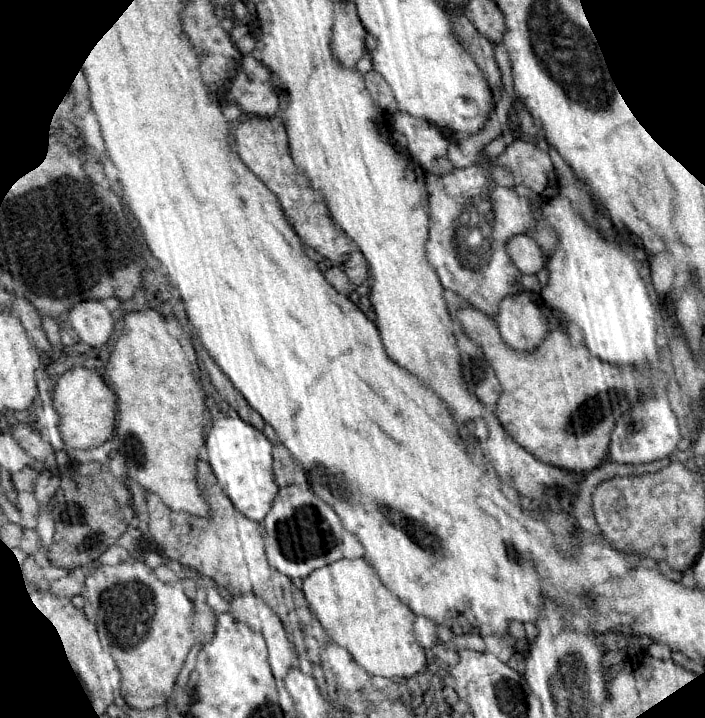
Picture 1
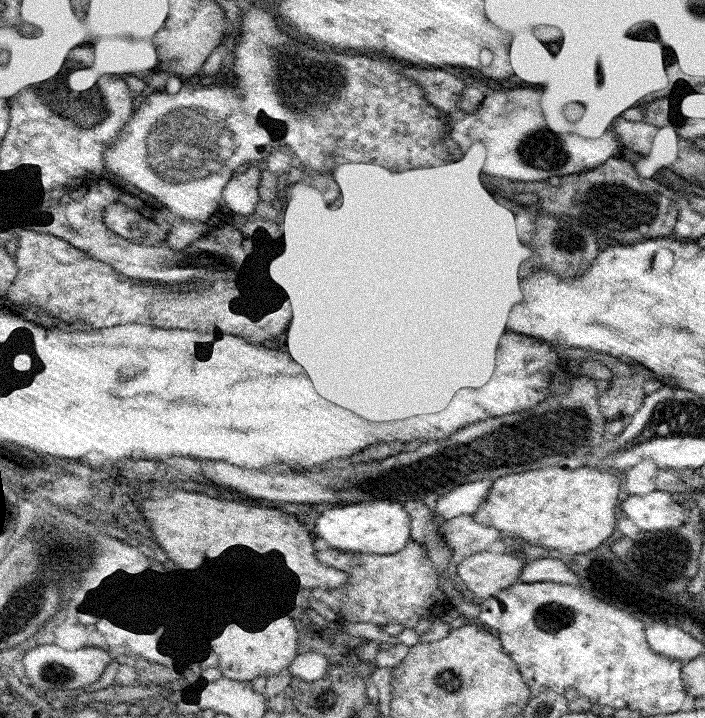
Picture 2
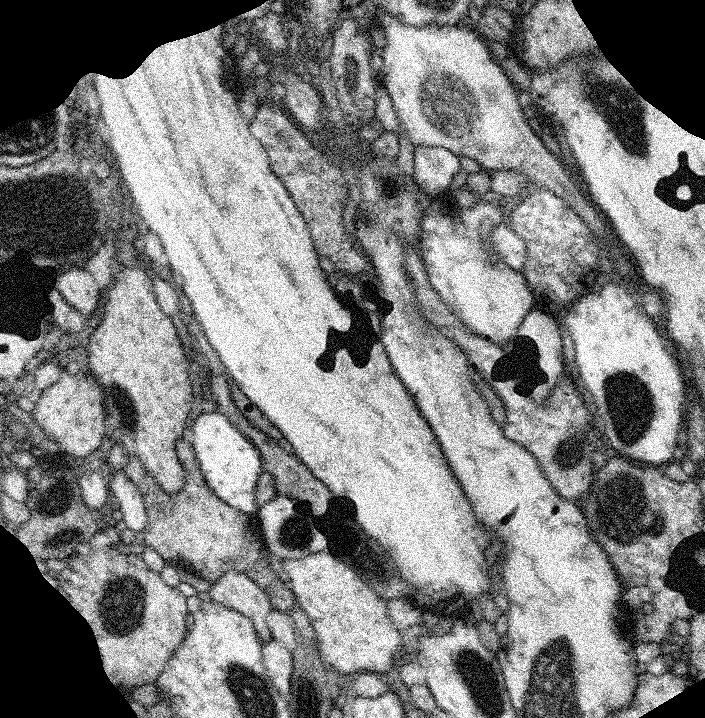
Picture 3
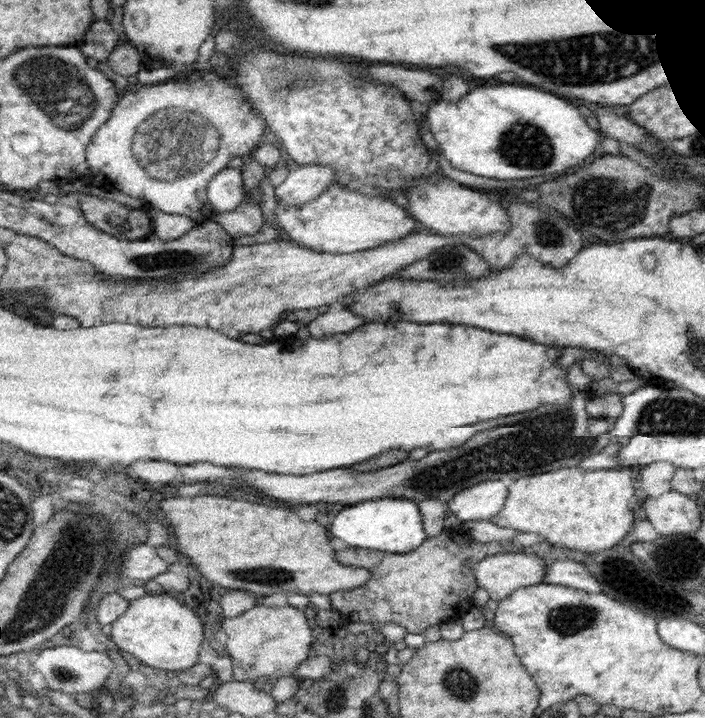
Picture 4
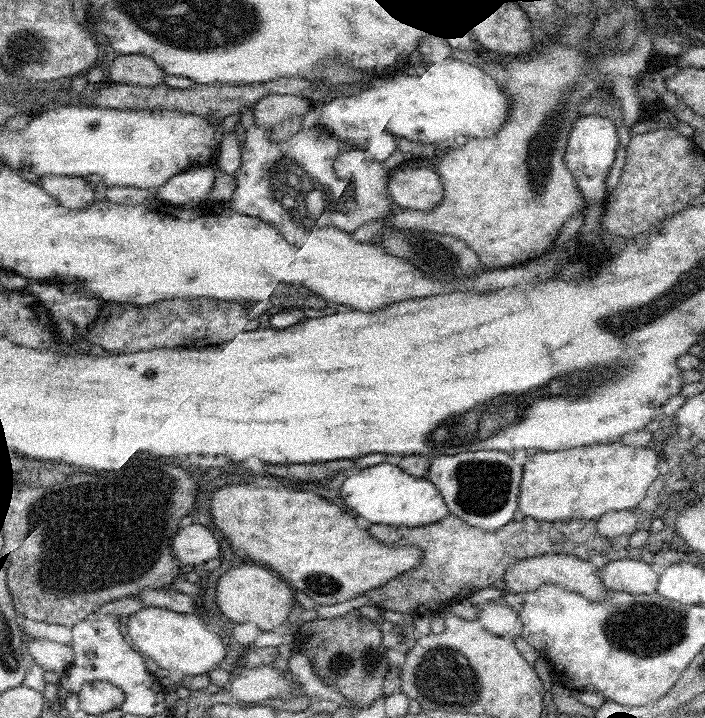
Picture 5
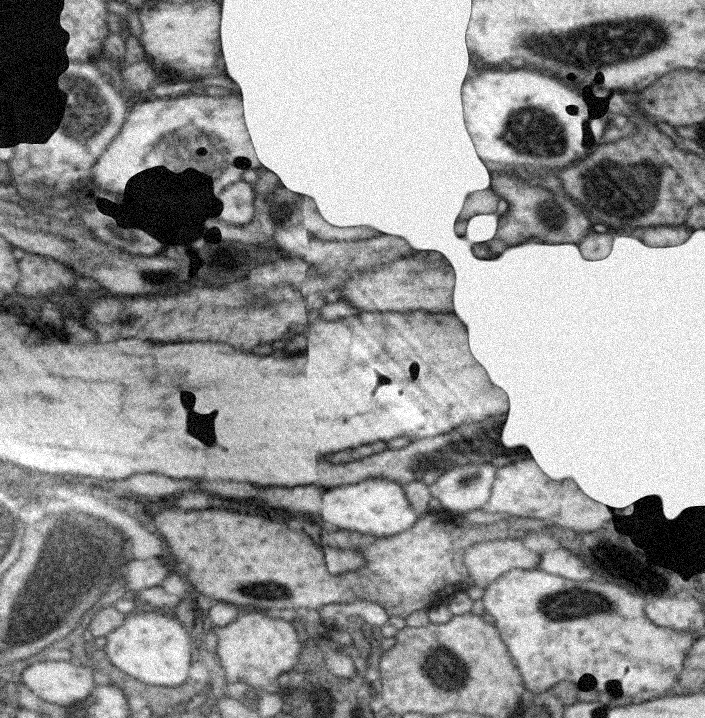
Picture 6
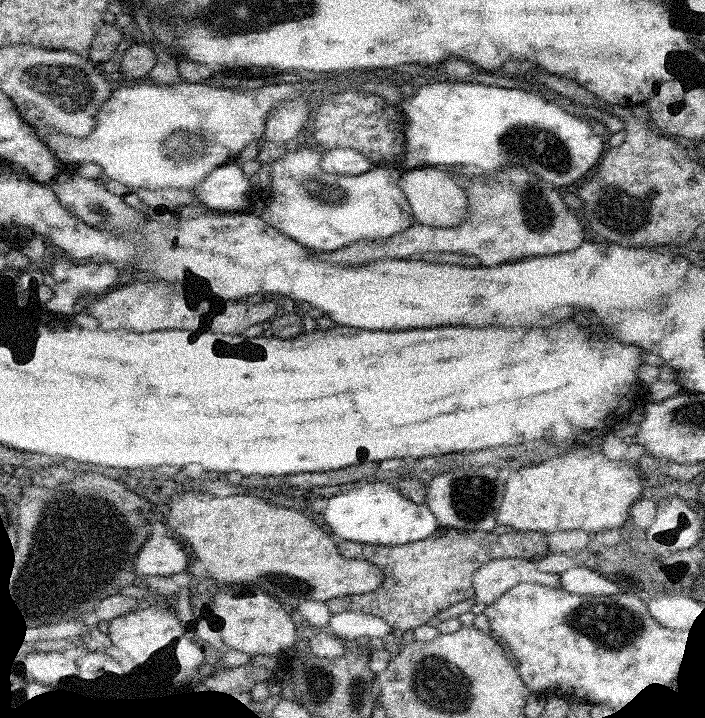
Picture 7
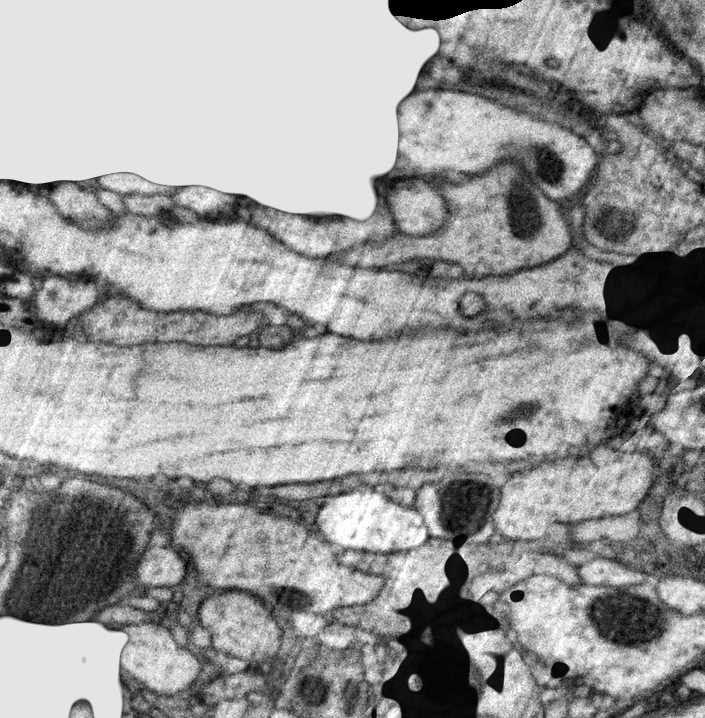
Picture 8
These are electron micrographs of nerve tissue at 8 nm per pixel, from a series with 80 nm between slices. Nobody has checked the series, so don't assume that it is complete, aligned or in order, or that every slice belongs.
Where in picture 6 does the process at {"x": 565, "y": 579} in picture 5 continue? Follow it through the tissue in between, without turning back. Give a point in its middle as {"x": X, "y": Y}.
{"x": 487, "y": 561}

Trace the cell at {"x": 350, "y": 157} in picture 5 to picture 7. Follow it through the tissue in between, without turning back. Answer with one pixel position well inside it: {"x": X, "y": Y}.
{"x": 346, "y": 162}

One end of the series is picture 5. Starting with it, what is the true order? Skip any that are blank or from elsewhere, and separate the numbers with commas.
5, 1, 8, 7, 3, 6, 4, 2

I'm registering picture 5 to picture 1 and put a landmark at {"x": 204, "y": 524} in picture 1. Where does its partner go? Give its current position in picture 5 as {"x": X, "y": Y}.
{"x": 417, "y": 564}

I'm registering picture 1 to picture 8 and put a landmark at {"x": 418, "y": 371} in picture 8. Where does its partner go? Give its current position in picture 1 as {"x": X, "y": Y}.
{"x": 392, "y": 422}

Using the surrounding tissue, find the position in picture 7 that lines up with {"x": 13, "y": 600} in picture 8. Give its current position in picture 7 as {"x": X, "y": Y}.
{"x": 22, "y": 590}

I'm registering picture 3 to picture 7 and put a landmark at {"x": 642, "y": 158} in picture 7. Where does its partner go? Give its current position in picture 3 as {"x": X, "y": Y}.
{"x": 674, "y": 503}

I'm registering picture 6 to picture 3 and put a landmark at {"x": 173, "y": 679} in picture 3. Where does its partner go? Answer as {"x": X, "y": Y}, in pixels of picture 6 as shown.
{"x": 532, "y": 664}

